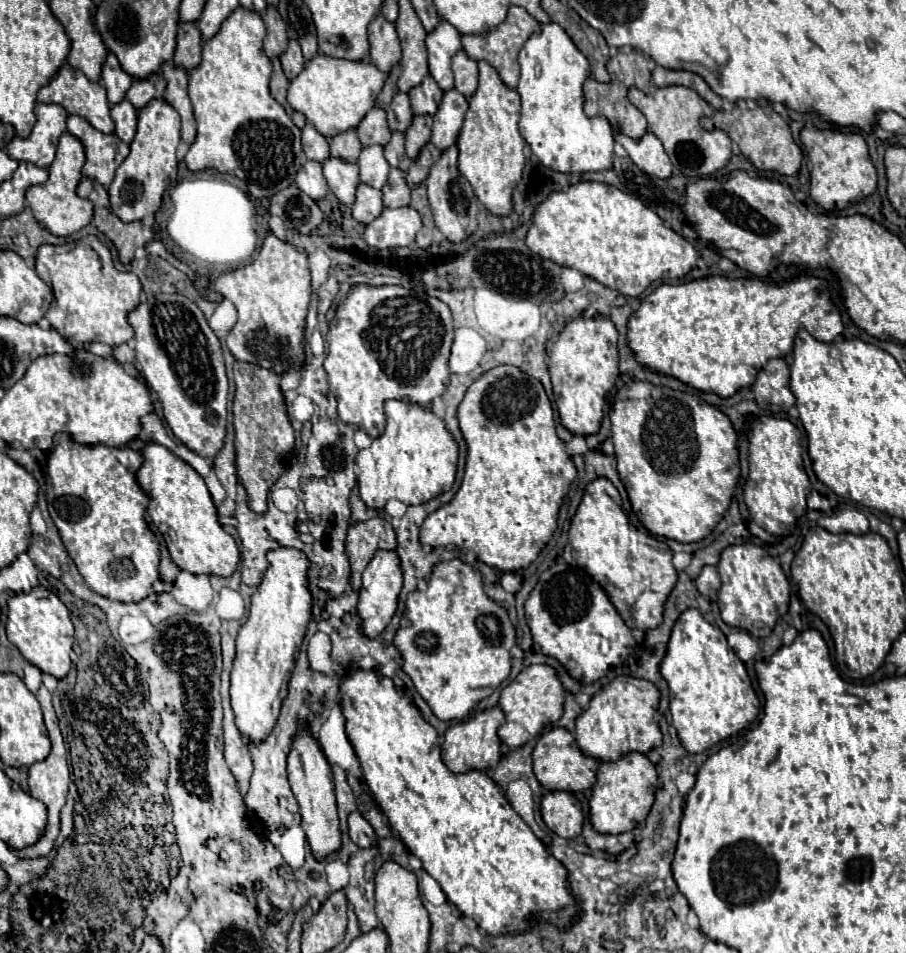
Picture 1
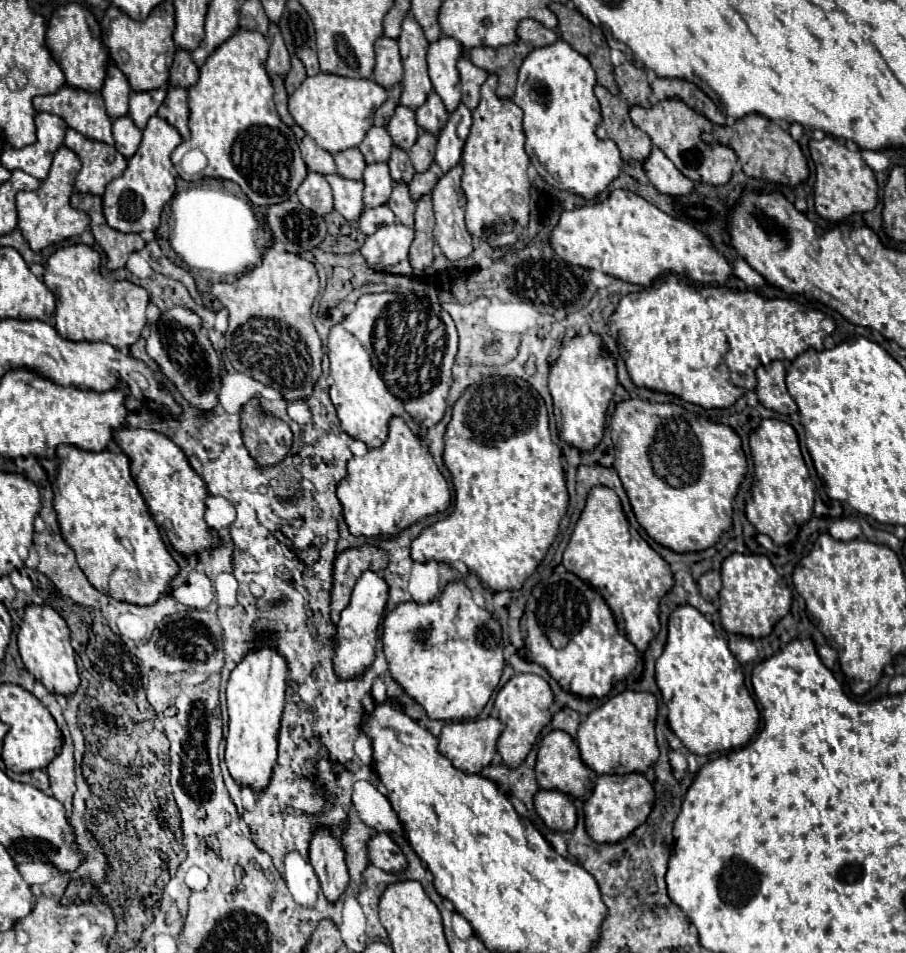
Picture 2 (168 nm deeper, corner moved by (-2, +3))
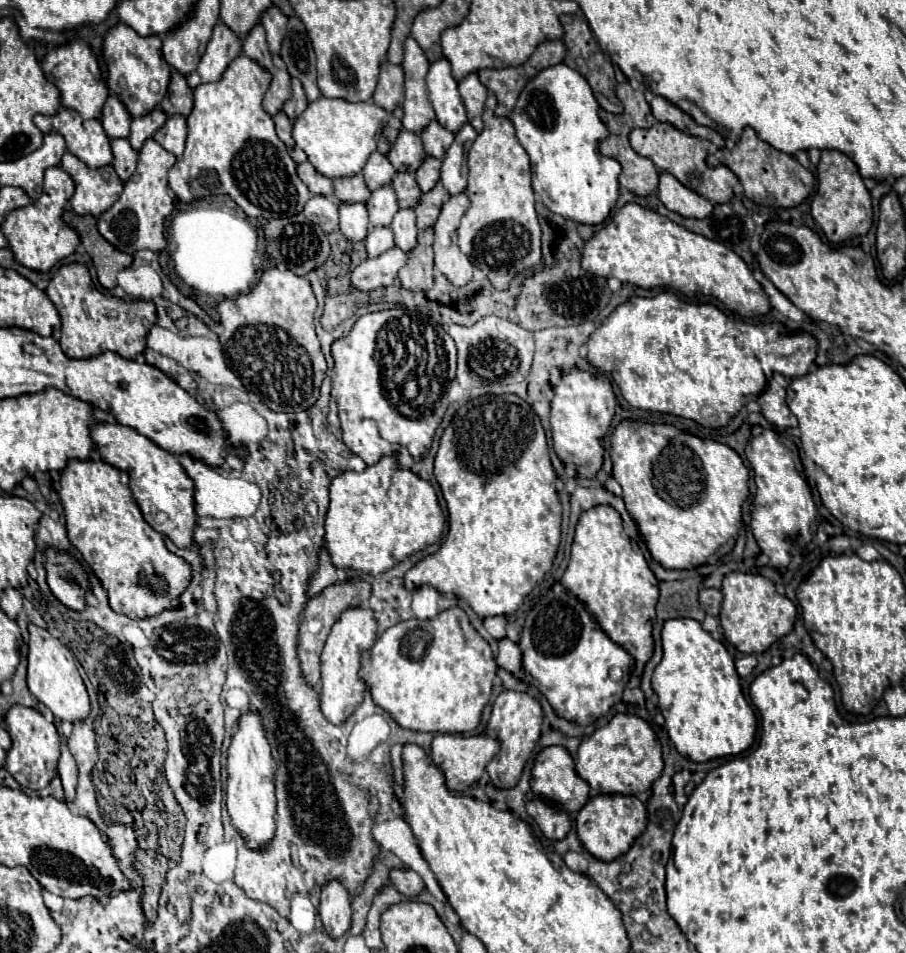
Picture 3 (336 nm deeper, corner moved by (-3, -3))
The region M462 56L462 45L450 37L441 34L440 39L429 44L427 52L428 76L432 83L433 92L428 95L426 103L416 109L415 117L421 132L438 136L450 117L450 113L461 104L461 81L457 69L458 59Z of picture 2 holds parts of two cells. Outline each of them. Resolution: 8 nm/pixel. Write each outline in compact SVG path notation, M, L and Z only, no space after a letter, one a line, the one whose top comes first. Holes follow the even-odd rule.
M443 34L428 47L428 76L433 92L442 99L443 106L449 114L461 104L461 81L457 69L457 62L461 56L462 45L456 39Z
M432 92L428 95L426 103L416 109L415 117L416 124L418 124L421 132L438 136L446 123L448 123L450 114L446 111L446 107L443 106L439 95Z

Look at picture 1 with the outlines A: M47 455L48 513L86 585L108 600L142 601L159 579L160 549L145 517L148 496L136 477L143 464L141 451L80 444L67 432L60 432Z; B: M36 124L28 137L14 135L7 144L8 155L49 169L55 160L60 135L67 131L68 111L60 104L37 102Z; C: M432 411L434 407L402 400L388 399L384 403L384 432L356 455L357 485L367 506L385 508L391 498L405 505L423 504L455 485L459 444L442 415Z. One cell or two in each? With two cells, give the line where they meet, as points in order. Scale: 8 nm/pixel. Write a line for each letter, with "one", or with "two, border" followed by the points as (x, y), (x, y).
A: one
B: one
C: one

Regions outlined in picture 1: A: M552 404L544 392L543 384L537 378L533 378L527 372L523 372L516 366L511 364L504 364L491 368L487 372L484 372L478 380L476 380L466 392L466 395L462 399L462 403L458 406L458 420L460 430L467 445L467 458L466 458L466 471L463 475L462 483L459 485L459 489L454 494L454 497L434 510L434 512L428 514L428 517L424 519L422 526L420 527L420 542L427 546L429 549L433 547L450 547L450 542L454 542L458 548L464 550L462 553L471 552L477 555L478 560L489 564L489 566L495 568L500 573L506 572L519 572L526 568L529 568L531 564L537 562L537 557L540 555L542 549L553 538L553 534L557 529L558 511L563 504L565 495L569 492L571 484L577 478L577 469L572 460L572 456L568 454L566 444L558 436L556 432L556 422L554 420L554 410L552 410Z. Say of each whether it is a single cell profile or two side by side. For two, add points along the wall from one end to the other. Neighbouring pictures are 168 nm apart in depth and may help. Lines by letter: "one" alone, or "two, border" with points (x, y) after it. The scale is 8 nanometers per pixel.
A: one

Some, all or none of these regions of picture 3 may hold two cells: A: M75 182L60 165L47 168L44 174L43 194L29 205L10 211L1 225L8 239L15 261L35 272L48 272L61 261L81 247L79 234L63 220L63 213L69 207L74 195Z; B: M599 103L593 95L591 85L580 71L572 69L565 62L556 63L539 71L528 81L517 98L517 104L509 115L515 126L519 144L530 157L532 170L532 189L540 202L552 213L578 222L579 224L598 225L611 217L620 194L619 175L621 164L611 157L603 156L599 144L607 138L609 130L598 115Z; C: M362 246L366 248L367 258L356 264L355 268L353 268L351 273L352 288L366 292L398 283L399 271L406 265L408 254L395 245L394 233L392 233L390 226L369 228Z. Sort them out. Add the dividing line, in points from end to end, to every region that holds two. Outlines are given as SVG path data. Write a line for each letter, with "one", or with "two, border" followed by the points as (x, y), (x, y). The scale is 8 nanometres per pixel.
A: one
B: one
C: two, border (394, 246), (374, 257), (367, 257)

